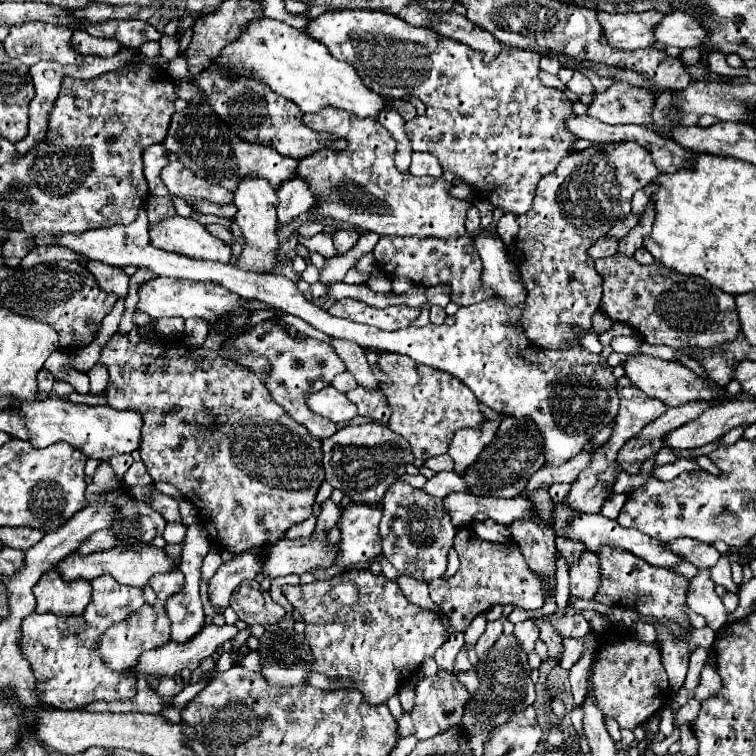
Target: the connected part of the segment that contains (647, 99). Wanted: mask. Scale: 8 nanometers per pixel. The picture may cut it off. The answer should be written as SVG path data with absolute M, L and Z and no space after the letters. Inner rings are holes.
M614 83L604 93L594 95L588 115L608 125L634 123L652 129L650 119L652 105L654 105L654 93L650 93L648 89L636 89L632 85Z

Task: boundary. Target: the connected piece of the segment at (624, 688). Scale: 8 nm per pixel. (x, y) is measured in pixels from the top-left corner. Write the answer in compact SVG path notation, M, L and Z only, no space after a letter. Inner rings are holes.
M600 635L598 661L594 663L592 683L598 707L606 717L618 721L620 729L634 731L638 725L648 721L658 709L664 707L668 691L668 677L660 663L660 647L656 643L646 645L632 637L614 639Z

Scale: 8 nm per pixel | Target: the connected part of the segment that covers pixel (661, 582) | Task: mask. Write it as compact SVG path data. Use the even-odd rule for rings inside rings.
M598 549L596 555L600 557L600 589L596 591L594 601L610 607L630 607L638 613L654 615L658 619L672 617L684 629L690 629L690 621L684 615L686 591L690 581L686 581L682 575L676 575L670 569L656 569L654 565L640 561L640 557L624 553L624 549Z

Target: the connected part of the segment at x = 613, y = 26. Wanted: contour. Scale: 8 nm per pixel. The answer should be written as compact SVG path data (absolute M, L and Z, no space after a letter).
M644 11L644 13L598 13L598 21L604 27L604 35L612 47L618 49L642 49L656 43L654 29L666 13Z

